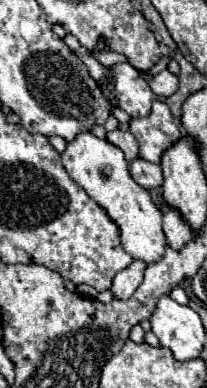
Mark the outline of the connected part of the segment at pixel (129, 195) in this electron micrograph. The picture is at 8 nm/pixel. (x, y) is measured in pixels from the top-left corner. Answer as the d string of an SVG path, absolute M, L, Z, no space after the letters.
M80 133L68 149L62 153L62 163L68 175L88 193L88 197L98 203L106 215L118 225L122 247L132 259L140 259L152 265L162 259L166 249L166 235L162 231L162 211L154 205L150 193L140 187L128 169L128 161L120 147L106 139L98 139L92 133Z

